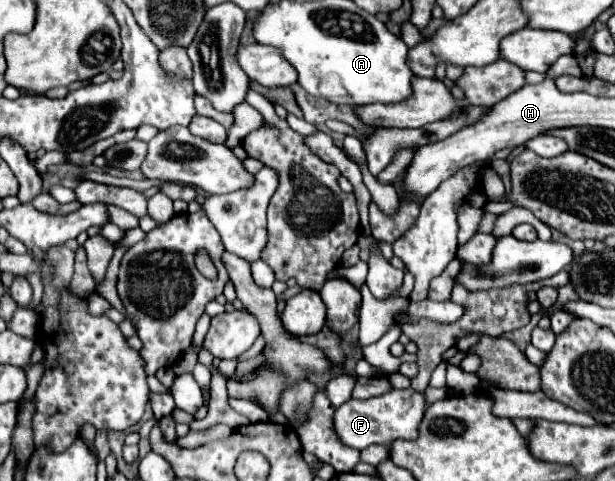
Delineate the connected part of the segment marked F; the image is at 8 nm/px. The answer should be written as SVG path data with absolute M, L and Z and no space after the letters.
M394 388L382 396L374 396L368 400L356 400L356 398L348 400L340 408L336 408L334 428L346 446L358 450L364 450L372 444L390 446L398 438L404 440L418 438L424 412L426 412L426 396L422 392L414 392L412 388L404 388L404 390Z

